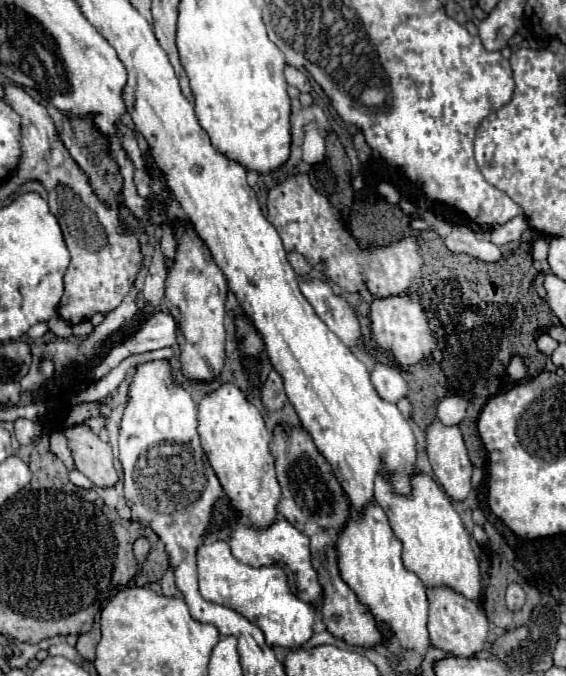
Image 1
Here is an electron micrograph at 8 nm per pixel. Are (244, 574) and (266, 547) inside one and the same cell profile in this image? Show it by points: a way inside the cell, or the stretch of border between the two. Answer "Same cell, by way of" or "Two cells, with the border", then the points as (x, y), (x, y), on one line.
Two cells, with the border (226, 539), (235, 559), (255, 567), (283, 566), (283, 569), (286, 569), (287, 575), (290, 577), (290, 581)

